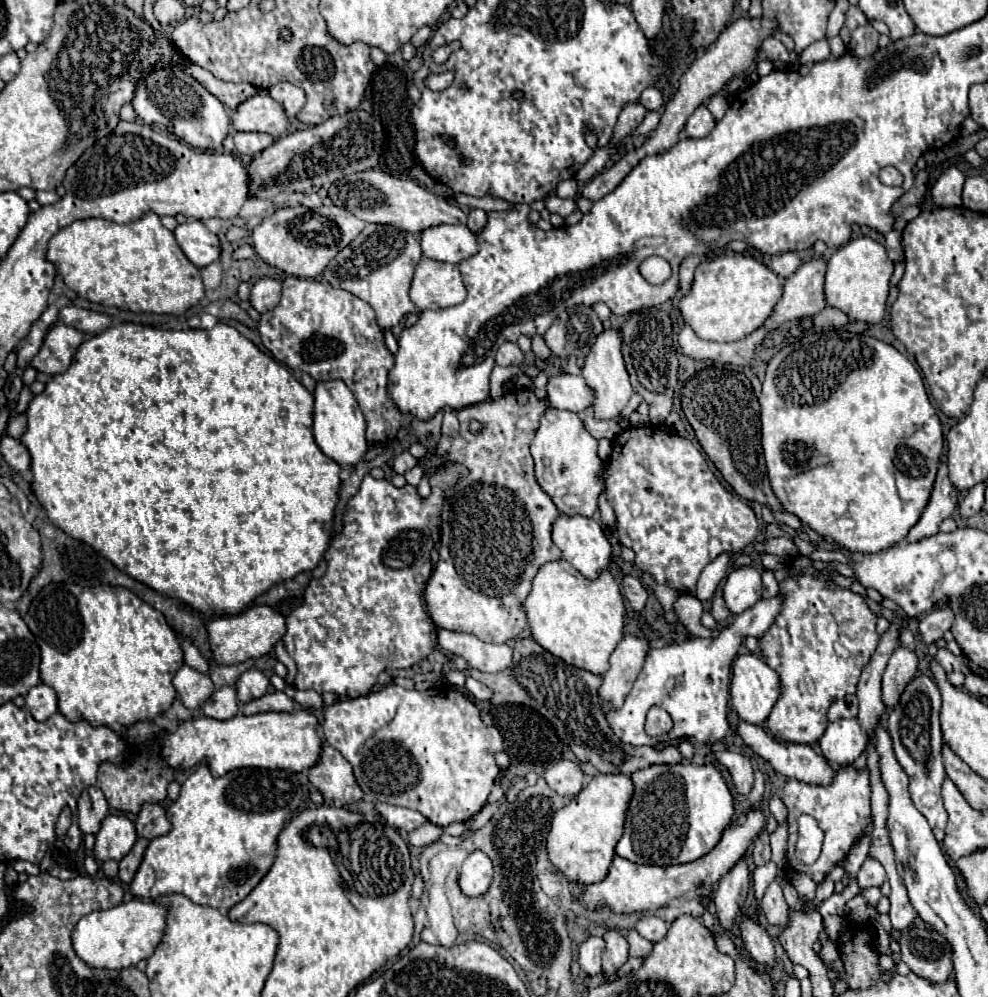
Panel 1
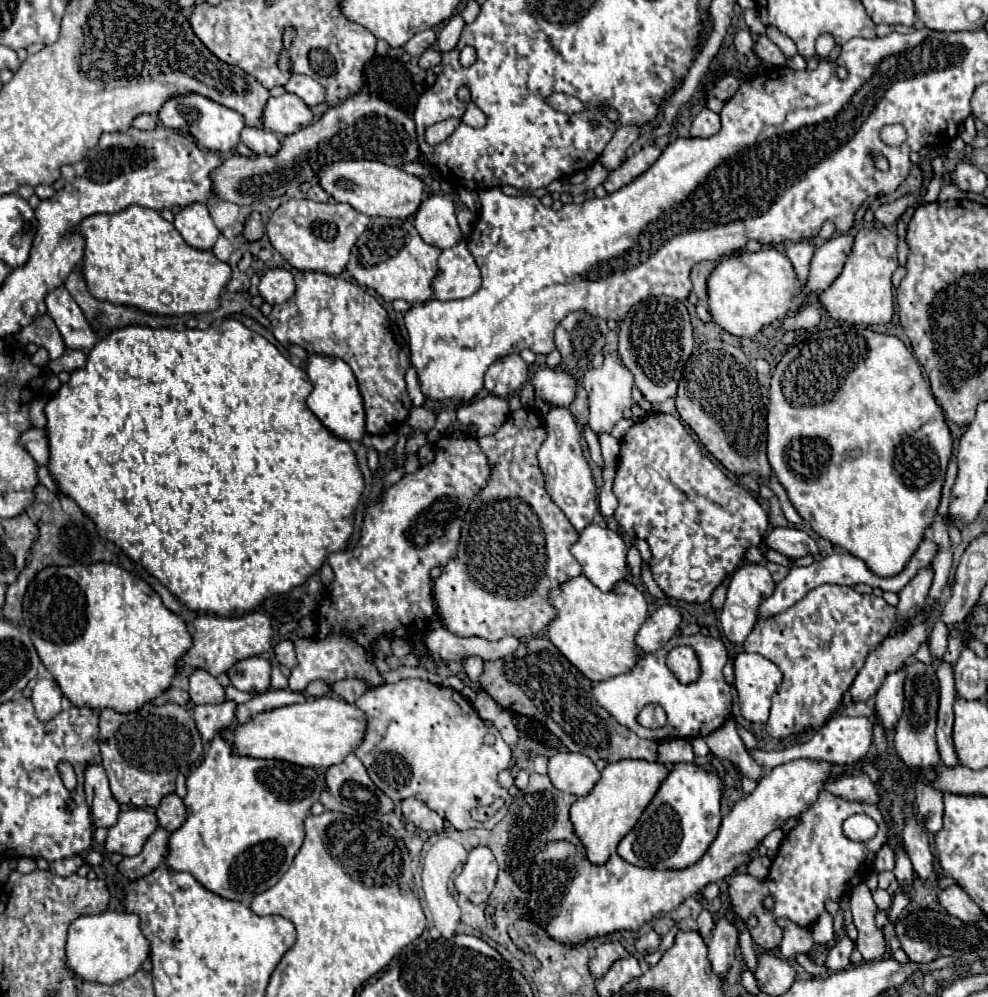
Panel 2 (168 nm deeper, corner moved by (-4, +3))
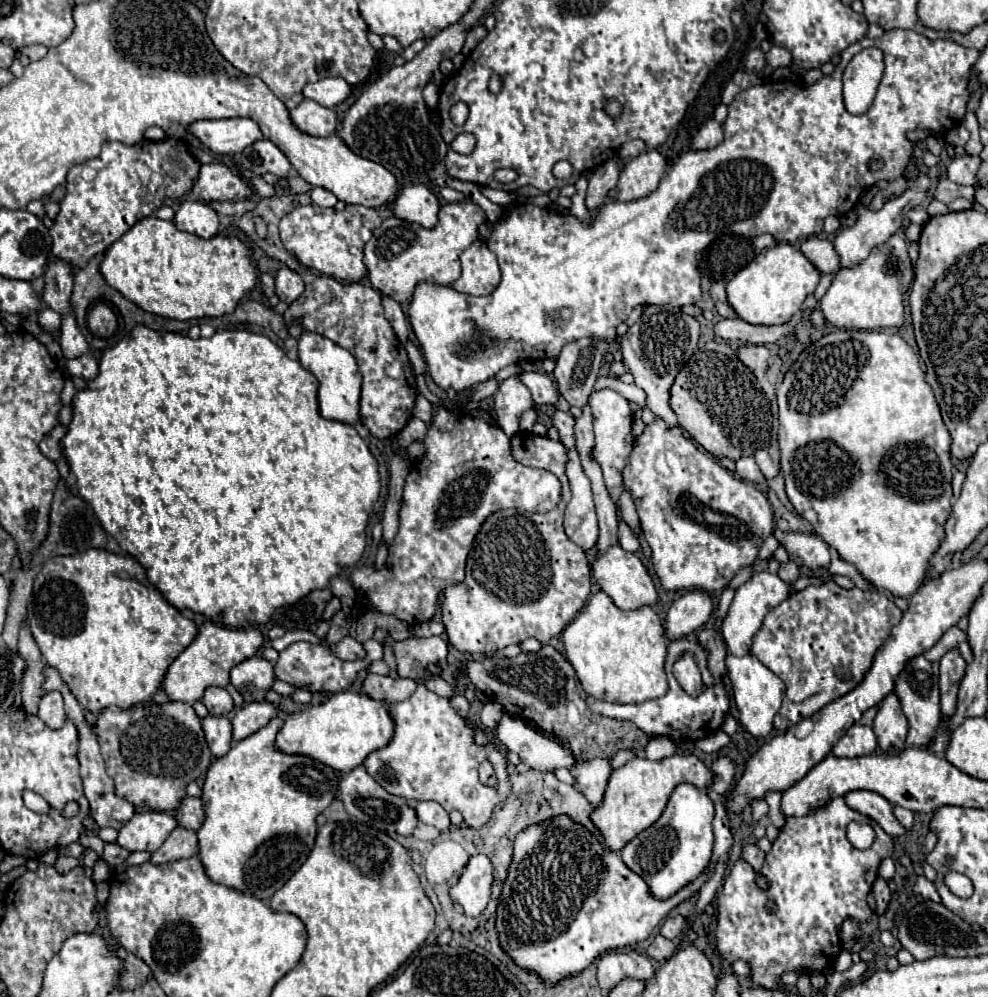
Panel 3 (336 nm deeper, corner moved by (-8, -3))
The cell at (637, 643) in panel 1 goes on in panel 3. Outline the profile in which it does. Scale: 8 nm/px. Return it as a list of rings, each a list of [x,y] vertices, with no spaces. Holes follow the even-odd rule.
[[[691,590],[677,598],[667,612],[665,620],[665,636],[669,640],[677,640],[679,636],[687,636],[701,628],[713,614],[715,604],[709,592]]]

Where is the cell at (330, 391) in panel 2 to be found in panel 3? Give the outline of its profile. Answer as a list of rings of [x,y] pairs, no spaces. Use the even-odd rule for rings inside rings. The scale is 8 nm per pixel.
[[[303,332],[299,338],[299,362],[317,376],[319,380],[319,408],[329,420],[353,424],[359,420],[359,394],[361,394],[361,372],[353,354],[333,340],[317,334]]]

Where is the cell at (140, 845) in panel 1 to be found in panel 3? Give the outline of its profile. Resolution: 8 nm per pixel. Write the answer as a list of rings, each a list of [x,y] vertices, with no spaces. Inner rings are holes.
[[[177,826],[169,838],[163,842],[163,846],[153,852],[151,862],[175,862],[181,858],[191,858],[199,854],[199,842],[197,842],[197,832],[187,830],[183,826]]]

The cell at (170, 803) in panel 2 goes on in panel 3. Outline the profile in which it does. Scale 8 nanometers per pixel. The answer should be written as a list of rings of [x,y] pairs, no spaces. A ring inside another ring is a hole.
[[[185,798],[181,808],[177,810],[177,822],[189,830],[199,830],[205,820],[205,810],[201,798]]]

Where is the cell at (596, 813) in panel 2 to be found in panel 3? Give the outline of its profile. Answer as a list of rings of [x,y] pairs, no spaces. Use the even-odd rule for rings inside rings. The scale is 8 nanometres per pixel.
[[[673,754],[661,760],[647,760],[637,756],[611,774],[603,804],[595,808],[591,820],[601,830],[607,848],[621,850],[639,832],[643,832],[645,828],[649,828],[653,822],[659,820],[677,784],[689,782],[703,790],[703,788],[711,788],[713,780],[715,780],[715,774],[705,766],[701,758],[693,754]]]

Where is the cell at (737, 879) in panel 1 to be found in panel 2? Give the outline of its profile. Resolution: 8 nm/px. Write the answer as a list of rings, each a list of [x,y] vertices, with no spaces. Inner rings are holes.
[[[721,916],[715,924],[715,930],[707,942],[709,946],[709,960],[713,970],[725,978],[731,962],[735,960],[735,950],[739,946],[739,930],[737,922],[729,916]]]

